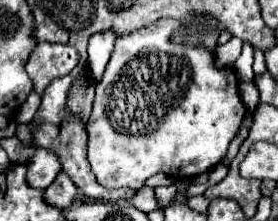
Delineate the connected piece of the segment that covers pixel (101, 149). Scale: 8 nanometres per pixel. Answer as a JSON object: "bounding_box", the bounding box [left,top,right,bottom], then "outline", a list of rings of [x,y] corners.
{"bounding_box":[88,19,244,187],"outline":[[[160,19],[156,23],[150,23],[138,31],[134,31],[132,35],[120,37],[116,41],[116,47],[112,51],[112,59],[104,71],[102,81],[96,85],[96,97],[94,97],[94,107],[92,107],[92,115],[88,119],[88,161],[92,165],[92,173],[96,175],[98,183],[102,183],[104,187],[144,187],[144,181],[156,173],[166,173],[172,179],[190,179],[190,177],[198,177],[206,171],[210,171],[214,165],[218,165],[228,151],[230,141],[234,139],[234,135],[240,129],[240,123],[244,119],[244,107],[242,99],[240,99],[239,80],[232,69],[218,69],[214,65],[214,53],[202,45],[188,45],[188,43],[176,43],[172,41],[172,34],[177,31],[182,23],[175,19]]]}

